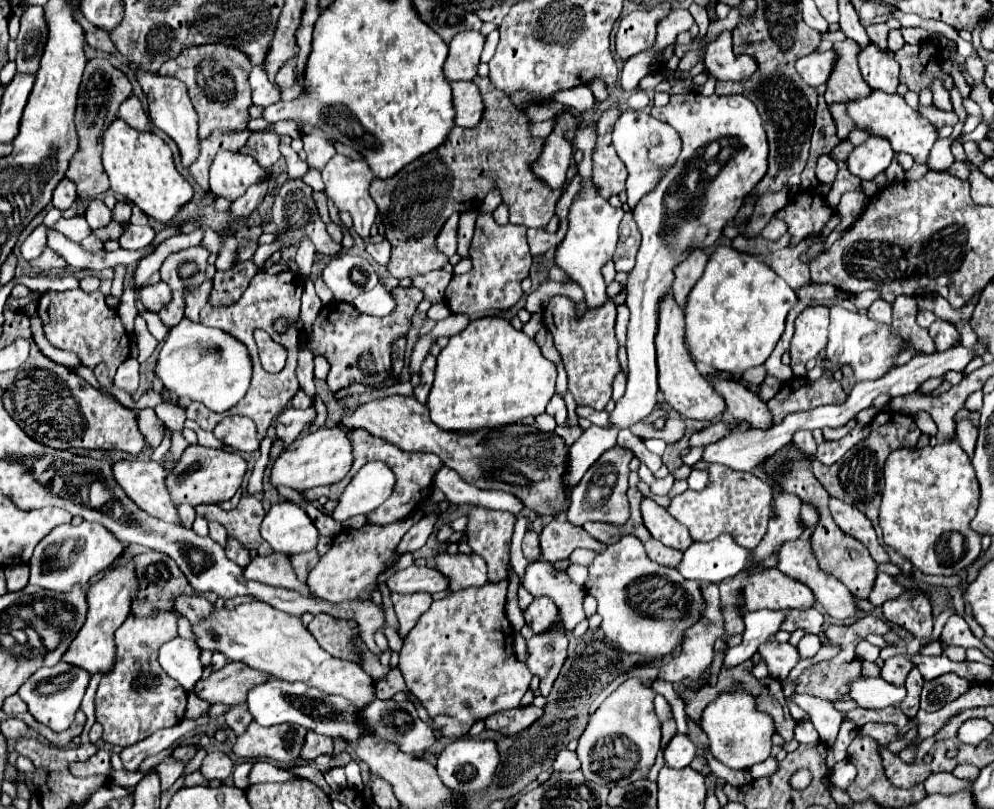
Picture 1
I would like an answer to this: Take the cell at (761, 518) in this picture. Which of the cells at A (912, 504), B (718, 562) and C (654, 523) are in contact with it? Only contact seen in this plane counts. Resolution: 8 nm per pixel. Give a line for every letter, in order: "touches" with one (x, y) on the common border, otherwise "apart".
A: apart
B: touches (732, 538)
C: touches (680, 524)

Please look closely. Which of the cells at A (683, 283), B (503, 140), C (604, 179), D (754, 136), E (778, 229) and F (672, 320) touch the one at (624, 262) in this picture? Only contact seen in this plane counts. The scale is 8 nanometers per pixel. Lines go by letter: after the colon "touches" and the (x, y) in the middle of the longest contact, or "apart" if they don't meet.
A: apart
B: apart
C: apart
D: touches (639, 242)
E: apart
F: apart

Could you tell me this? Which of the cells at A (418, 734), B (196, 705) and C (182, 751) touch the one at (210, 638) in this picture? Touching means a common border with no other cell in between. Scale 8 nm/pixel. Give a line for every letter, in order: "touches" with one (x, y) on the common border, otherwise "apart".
A: touches (366, 706)
B: apart
C: apart

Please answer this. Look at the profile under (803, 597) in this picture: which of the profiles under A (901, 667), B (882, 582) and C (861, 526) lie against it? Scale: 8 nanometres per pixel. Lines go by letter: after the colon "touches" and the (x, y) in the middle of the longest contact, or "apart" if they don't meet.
A: apart
B: apart
C: apart

